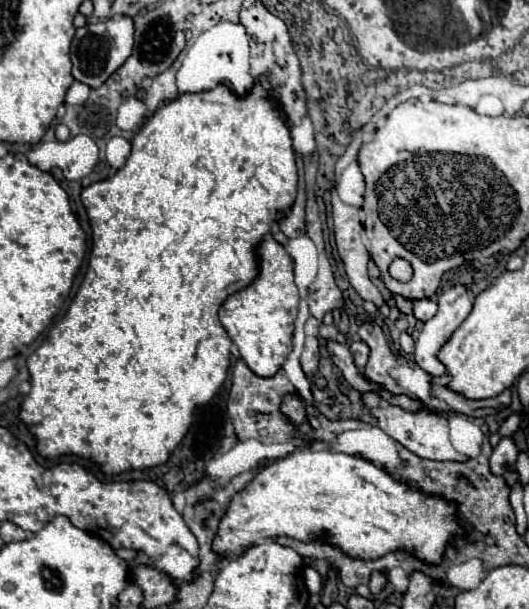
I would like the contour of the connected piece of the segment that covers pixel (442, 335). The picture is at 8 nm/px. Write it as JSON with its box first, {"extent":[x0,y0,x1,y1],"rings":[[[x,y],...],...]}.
{"extent":[416,286,474,376],"rings":[[[452,286],[438,298],[438,312],[434,318],[424,322],[424,328],[416,340],[416,364],[432,376],[444,376],[446,366],[436,358],[438,350],[448,342],[452,332],[470,314],[474,296],[464,286]]]}

